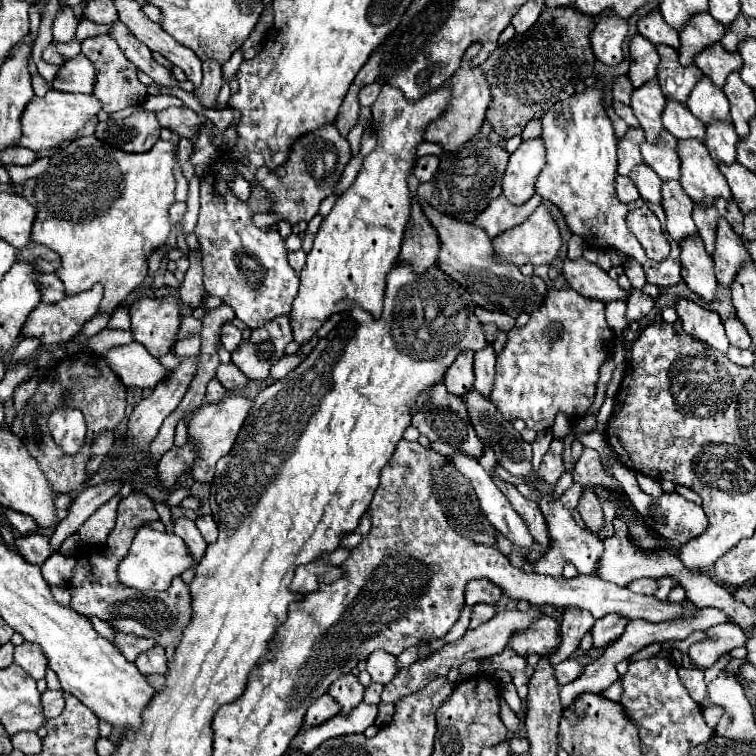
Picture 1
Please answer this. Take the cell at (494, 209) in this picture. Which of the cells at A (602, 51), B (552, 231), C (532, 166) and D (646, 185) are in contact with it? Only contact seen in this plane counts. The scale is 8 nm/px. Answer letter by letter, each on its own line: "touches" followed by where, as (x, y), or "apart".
A: apart
B: touches (519, 223)
C: touches (516, 204)
D: apart

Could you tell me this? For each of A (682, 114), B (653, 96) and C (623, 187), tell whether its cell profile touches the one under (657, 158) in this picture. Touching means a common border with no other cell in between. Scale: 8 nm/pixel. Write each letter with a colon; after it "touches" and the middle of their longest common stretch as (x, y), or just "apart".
A: touches (671, 134)
B: touches (657, 139)
C: apart

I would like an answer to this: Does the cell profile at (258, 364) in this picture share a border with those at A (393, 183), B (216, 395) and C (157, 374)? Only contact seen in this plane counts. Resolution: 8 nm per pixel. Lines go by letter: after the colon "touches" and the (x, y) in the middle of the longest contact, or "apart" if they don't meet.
A: touches (291, 327)
B: apart
C: apart

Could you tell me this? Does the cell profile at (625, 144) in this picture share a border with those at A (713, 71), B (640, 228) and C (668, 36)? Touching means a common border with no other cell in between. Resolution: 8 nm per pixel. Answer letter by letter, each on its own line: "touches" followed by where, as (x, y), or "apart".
A: apart
B: apart
C: apart

